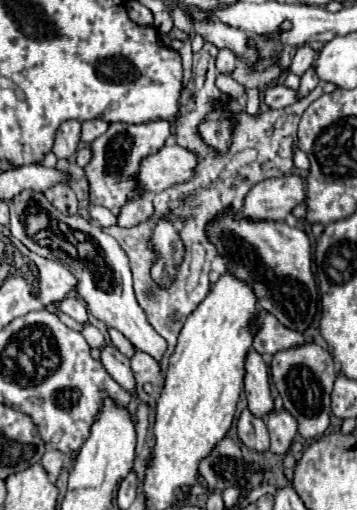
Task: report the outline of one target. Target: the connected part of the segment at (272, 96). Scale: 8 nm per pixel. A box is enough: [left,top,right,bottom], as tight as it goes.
[264,84,298,108]

